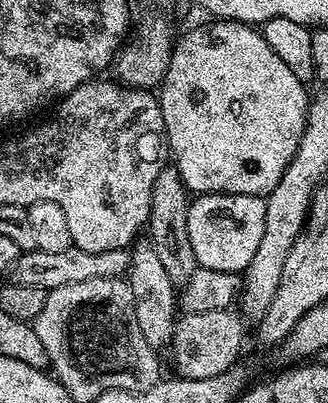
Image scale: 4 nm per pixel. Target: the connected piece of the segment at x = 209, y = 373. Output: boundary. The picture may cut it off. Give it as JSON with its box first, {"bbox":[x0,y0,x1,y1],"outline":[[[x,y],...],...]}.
{"bbox":[171,308,246,380],"outline":[[[227,308],[184,313],[173,327],[171,353],[177,367],[176,375],[182,380],[215,378],[215,374],[223,374],[223,370],[232,368],[238,363],[240,356],[237,355],[245,344],[244,323],[246,321],[236,311]]]}

